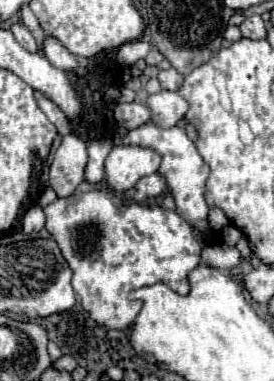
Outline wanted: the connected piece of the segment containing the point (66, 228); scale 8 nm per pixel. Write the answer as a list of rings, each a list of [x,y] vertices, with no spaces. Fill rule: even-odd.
[[[99,188],[89,192],[79,190],[67,200],[65,208],[55,206],[55,202],[49,204],[45,208],[45,216],[47,216],[47,226],[45,226],[47,232],[59,244],[63,258],[73,270],[73,290],[81,300],[83,310],[89,312],[89,316],[97,324],[103,324],[107,328],[127,330],[133,318],[139,314],[141,302],[129,300],[127,292],[141,286],[151,286],[155,282],[163,282],[175,292],[187,294],[189,292],[187,274],[201,264],[201,244],[199,240],[195,240],[193,228],[187,224],[185,218],[161,206],[127,204],[109,188]]]

